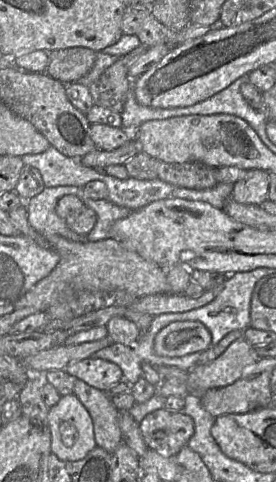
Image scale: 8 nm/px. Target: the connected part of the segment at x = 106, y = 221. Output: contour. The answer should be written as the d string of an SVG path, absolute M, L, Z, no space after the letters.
M83 198L84 206L93 209L97 214L97 222L93 231L87 236L87 240L98 240L109 237L113 223L127 217L132 211L118 206L107 199L92 200Z

